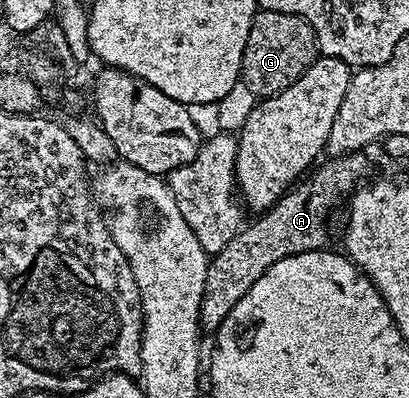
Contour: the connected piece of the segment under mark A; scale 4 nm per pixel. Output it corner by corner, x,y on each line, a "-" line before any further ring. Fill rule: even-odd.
363,151
347,152
345,156
325,159
319,167
309,171
295,187
285,192
279,202
267,208
265,212
259,213
253,224
245,223
240,232
234,234
230,242
226,242
224,249
209,259
206,290
200,303
200,326
205,333
215,334
220,329
220,323
226,318
226,314
230,314
230,310
234,310
234,306
238,306
242,294
246,294
246,290
250,290
250,286
254,286
254,282
258,282
258,278
262,278
262,274
266,274
270,266
274,266
274,262
282,262
282,258
290,258
294,254
319,252
327,245
324,243
328,240
328,215
331,214
332,208
338,207
340,203
341,207
346,198
351,197
365,179
363,176
368,172
368,160
364,155

